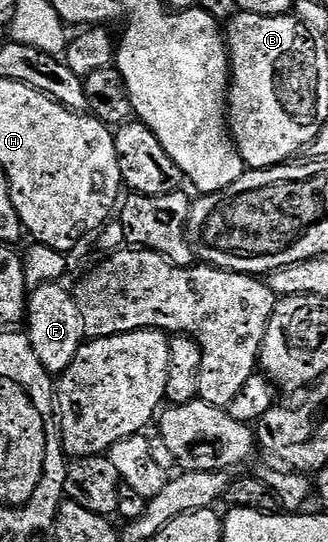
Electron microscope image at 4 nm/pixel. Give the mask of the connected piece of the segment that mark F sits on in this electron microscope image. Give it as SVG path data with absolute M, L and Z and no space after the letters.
M47 282L41 288L30 291L25 315L25 333L31 341L37 360L41 360L48 374L58 376L67 370L85 341L81 312L75 303L74 293L70 289L66 290L59 282Z

